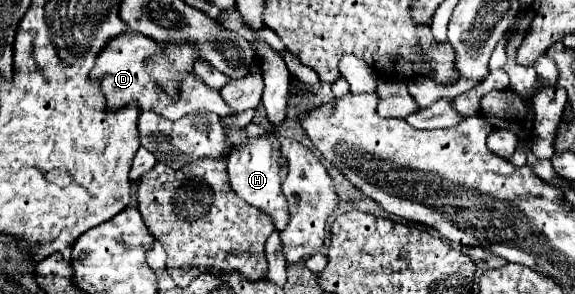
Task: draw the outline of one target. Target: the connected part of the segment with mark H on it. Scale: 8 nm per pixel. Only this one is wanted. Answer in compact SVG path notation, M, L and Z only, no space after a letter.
M267 135L261 139L249 139L243 145L235 147L227 159L227 173L229 173L229 183L231 189L245 199L247 203L259 207L265 211L271 221L275 231L283 231L285 225L289 223L289 211L287 211L287 199L281 193L281 167L277 159L281 157L279 153L279 139L277 135Z

